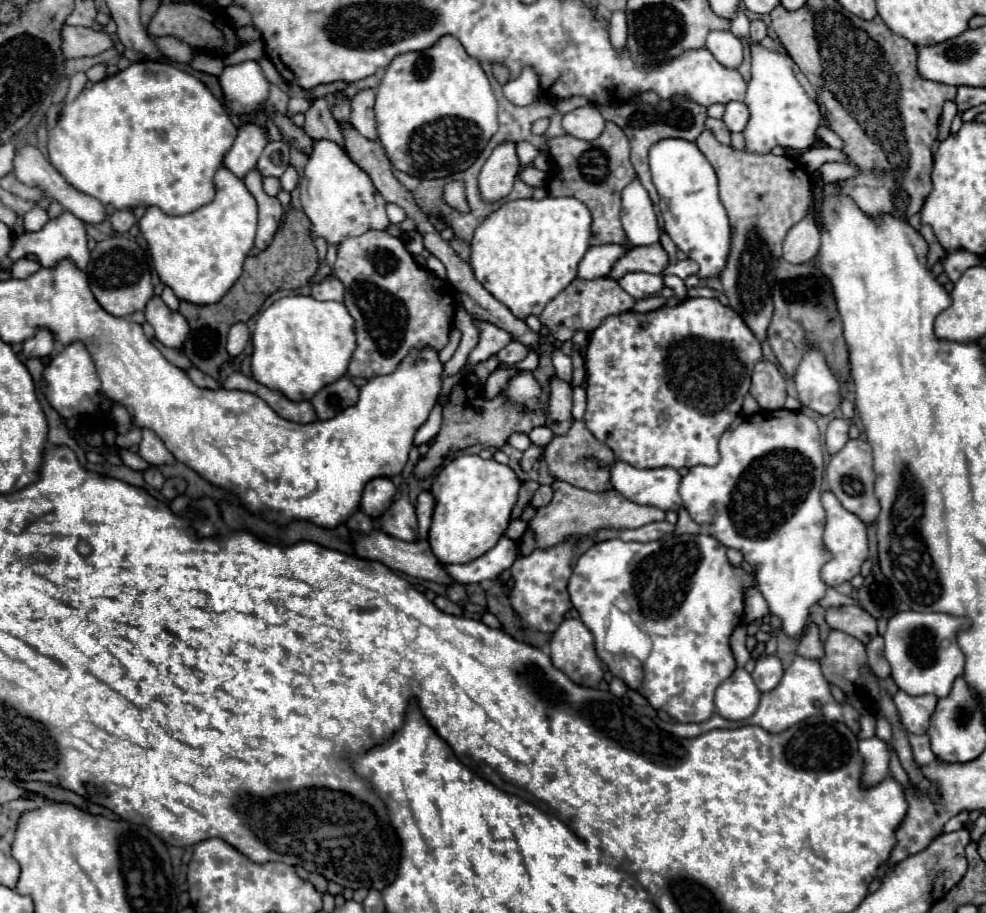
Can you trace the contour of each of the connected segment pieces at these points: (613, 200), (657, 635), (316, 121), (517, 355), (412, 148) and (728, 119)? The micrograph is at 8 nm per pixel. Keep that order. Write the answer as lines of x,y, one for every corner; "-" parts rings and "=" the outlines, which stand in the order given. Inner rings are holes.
606,123
604,133
594,141
582,141
572,135
554,137
548,141
550,157
554,161
554,171
548,179
550,197
574,197
582,201
592,213
592,237
590,245
628,245
626,235
620,225
620,195
626,185
636,179
636,171
630,163
630,145
624,131
=
670,533
658,541
636,543
622,539
606,539
590,547
576,563
568,593
570,601
580,613
582,623
594,635
596,655
608,665
610,673
622,679
630,689
648,699
654,709
666,711
680,723
702,723
714,715
714,691
736,669
730,649
730,635
740,623
744,613
744,591
752,585
752,579
740,569
732,567
726,559
726,547
710,535
678,535
-
616,605
632,613
634,623
652,637
652,653
646,663
634,657
610,655
604,649
608,631
608,611
=
316,99
312,101
310,109
306,111
306,123
304,123
304,131
314,139
330,139
334,143
338,143
344,149
344,135
340,131
340,125
332,119
330,109
326,99
=
510,341
502,351
498,351
500,363
506,363
506,365
516,365
522,359
526,359
526,355
528,355
528,347
518,341
=
452,35
440,37
432,47
424,51
398,55
384,71
384,77
376,89
376,121
378,139
384,145
390,163
408,175
420,179
440,179
468,169
490,137
498,131
498,103
492,93
490,81
480,67
478,59
470,57
462,43
=
738,101
726,103
726,113
724,113
722,121
726,123
726,127
732,133
734,131
744,131
748,119
750,119
750,111
748,111
748,107
744,103
738,103

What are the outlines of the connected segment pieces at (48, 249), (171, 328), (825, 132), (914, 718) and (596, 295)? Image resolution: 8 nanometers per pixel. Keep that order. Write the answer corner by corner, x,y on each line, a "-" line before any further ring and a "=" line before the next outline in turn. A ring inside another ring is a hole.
62,211
56,219
50,219
40,231
36,233
22,233
14,239
14,247
10,251
10,261
18,261
26,255
36,255
42,267
54,267
60,259
70,257
80,269
86,269
86,263
90,259
88,247
86,247
86,227
84,223
74,217
70,211
=
152,297
146,305
146,319
156,331
156,339
172,349
182,349
186,343
186,335
190,333
188,321
178,313
170,311
160,297
=
818,125
818,129
816,129
816,137
822,141
822,143
828,143
830,147
836,147
836,149
840,149
842,147
842,141
840,141
840,137
834,133
834,131
830,131
826,125
=
898,691
894,695
896,709
900,713
902,725
908,733
914,735
924,735
930,725
930,715
934,713
934,707
938,699
934,695
920,695
920,697
910,697
904,691
=
600,277
592,281
574,279
554,301
556,303
546,307
546,325
560,327
560,341
568,341
576,331
592,333
606,317
626,313
636,303
634,297
630,297
614,279
608,279
608,277

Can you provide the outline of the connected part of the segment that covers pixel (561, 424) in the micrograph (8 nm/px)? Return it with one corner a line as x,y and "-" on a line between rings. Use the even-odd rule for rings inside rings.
558,377
550,383
548,427
554,435
566,435
572,427
572,387

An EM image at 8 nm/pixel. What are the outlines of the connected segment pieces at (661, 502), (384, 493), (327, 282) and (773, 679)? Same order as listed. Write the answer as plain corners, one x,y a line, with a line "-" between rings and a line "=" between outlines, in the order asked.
614,461
614,467
610,467
610,485
618,493
634,503
658,507
662,511
678,511
682,507
678,483
680,473
672,467
638,469
624,461
=
386,477
372,479
364,489
360,507
362,507
362,511
366,515
376,519
392,505
394,495
396,495
396,487
394,487
394,483
390,479
386,479
=
326,277
322,283
314,283
312,297
322,301
342,301
344,299
344,287
336,277
=
764,657
756,661
756,669
752,671
752,679
756,683
756,687
760,689
760,693
772,691
780,679
782,679
782,663
778,657

